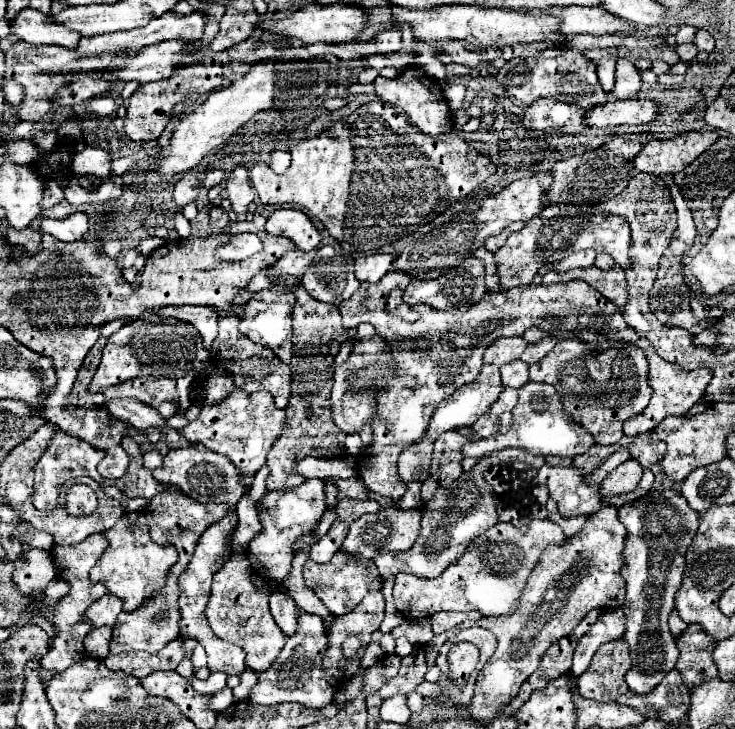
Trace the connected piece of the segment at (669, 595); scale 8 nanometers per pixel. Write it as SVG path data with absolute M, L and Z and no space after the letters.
M651 490L639 502L623 506L619 510L619 522L627 528L625 540L625 566L621 576L627 584L627 596L623 602L625 612L625 634L623 640L631 650L631 670L625 680L629 690L647 694L675 668L679 650L675 638L669 632L667 616L673 610L673 596L681 586L685 568L685 550L689 548L697 532L697 512L687 506L685 498L673 490Z

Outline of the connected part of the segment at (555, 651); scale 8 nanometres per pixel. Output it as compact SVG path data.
M565 636L561 638L559 642L555 642L541 658L541 668L531 674L531 686L535 690L539 688L545 688L549 680L561 676L561 674L567 674L569 668L571 668L571 658L573 658L573 652L575 652L575 646L577 646L579 638L577 636Z

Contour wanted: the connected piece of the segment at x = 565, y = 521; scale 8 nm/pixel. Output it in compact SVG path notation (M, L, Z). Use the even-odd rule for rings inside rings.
M551 498L547 500L547 512L549 512L549 520L555 522L557 526L561 526L567 538L575 536L575 534L583 528L583 524L585 524L585 520L587 520L587 518L563 518L563 516L557 512L557 504L555 504Z

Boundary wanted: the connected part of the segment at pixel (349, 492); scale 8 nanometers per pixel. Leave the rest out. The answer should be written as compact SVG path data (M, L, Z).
M351 476L347 480L341 478L327 478L337 486L337 502L343 498L369 498L369 492L365 490L365 484L359 476Z

